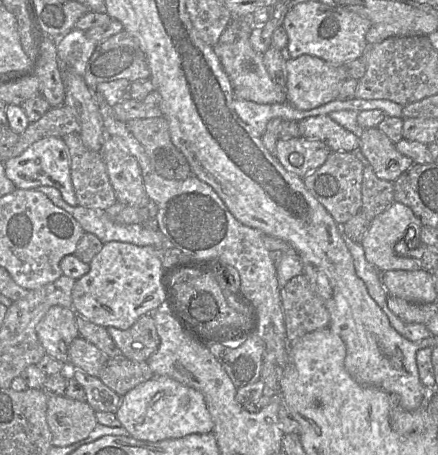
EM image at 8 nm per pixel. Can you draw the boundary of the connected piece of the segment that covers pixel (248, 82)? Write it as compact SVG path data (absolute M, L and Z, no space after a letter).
M242 20L238 38L232 43L217 43L213 50L218 56L223 70L229 77L234 98L252 101L259 104L276 104L287 102L286 86L283 90L272 81L263 62L263 54L256 52L249 41L253 25Z

